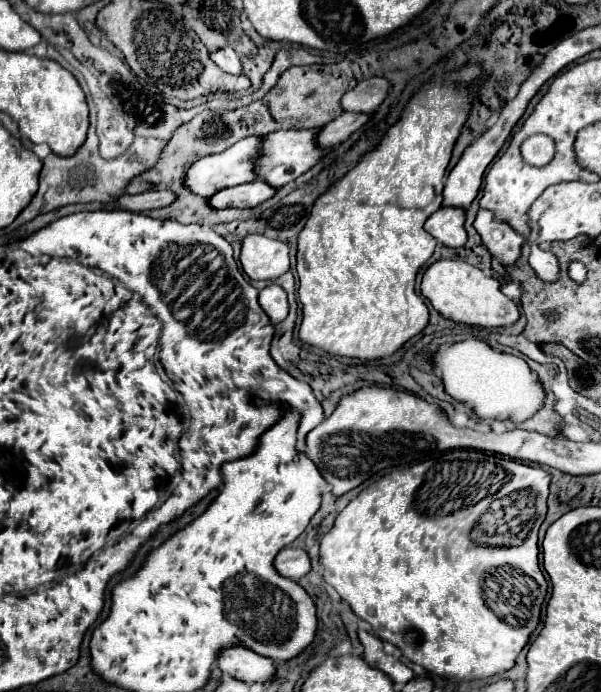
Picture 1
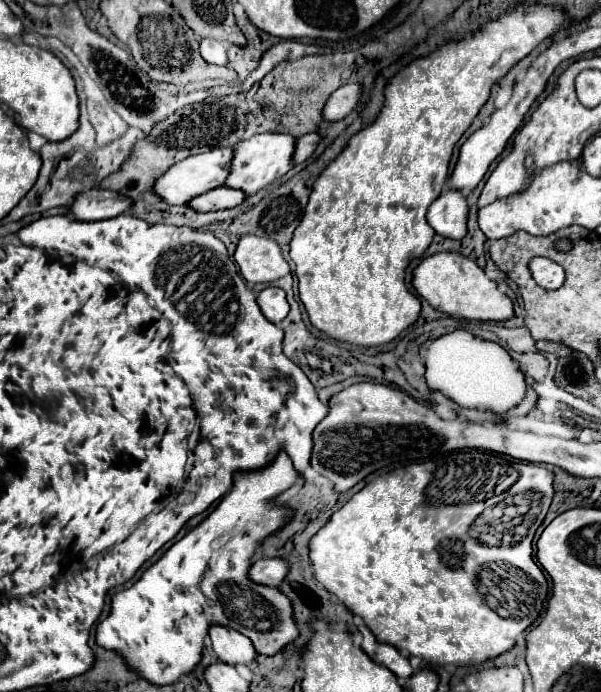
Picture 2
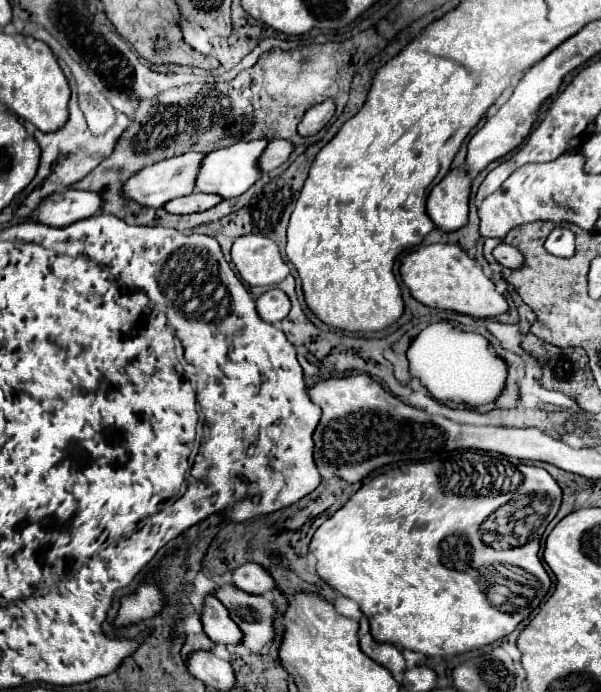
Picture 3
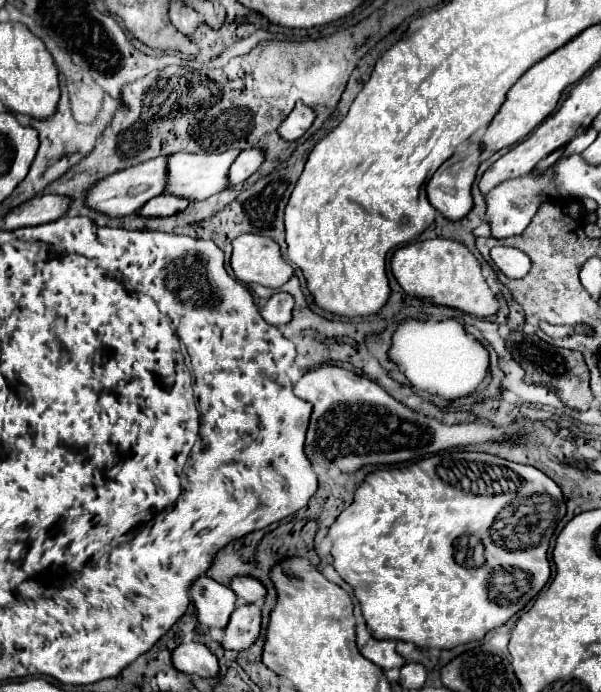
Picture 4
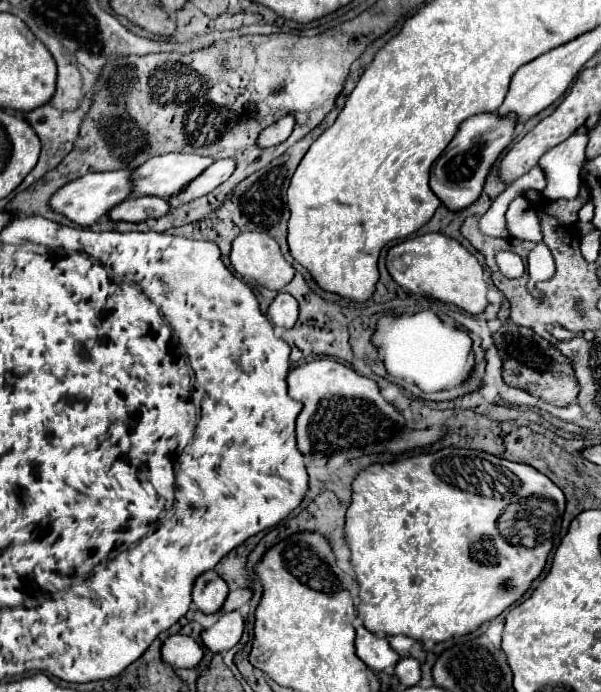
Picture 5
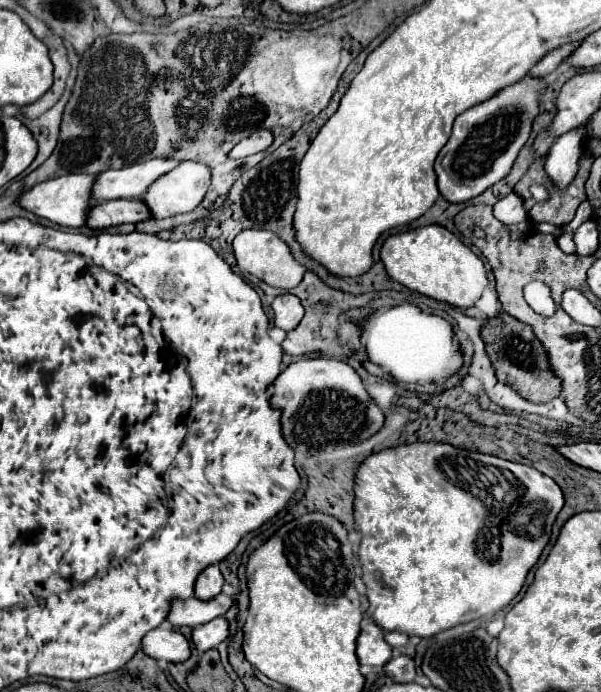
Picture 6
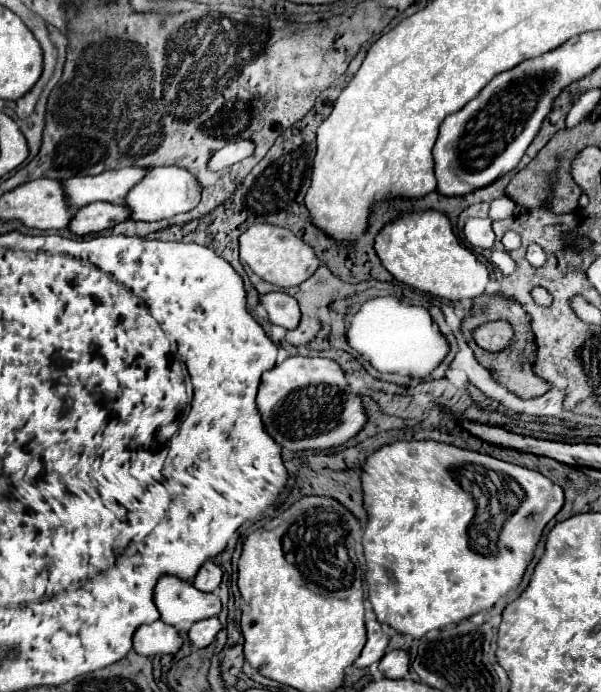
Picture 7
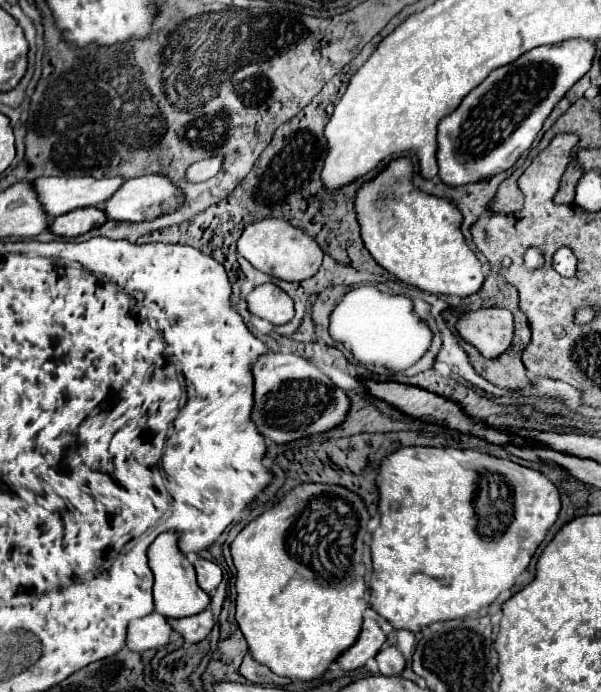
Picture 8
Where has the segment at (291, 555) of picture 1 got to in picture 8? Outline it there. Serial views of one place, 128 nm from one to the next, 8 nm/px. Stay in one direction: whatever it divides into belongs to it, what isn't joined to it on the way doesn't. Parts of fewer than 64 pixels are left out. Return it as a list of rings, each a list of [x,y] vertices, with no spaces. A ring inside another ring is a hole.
[[[162,532],[148,548],[148,562],[154,572],[154,606],[166,618],[184,618],[198,614],[210,606],[210,598],[196,584],[196,572],[188,556],[178,546],[178,536],[174,532]]]

